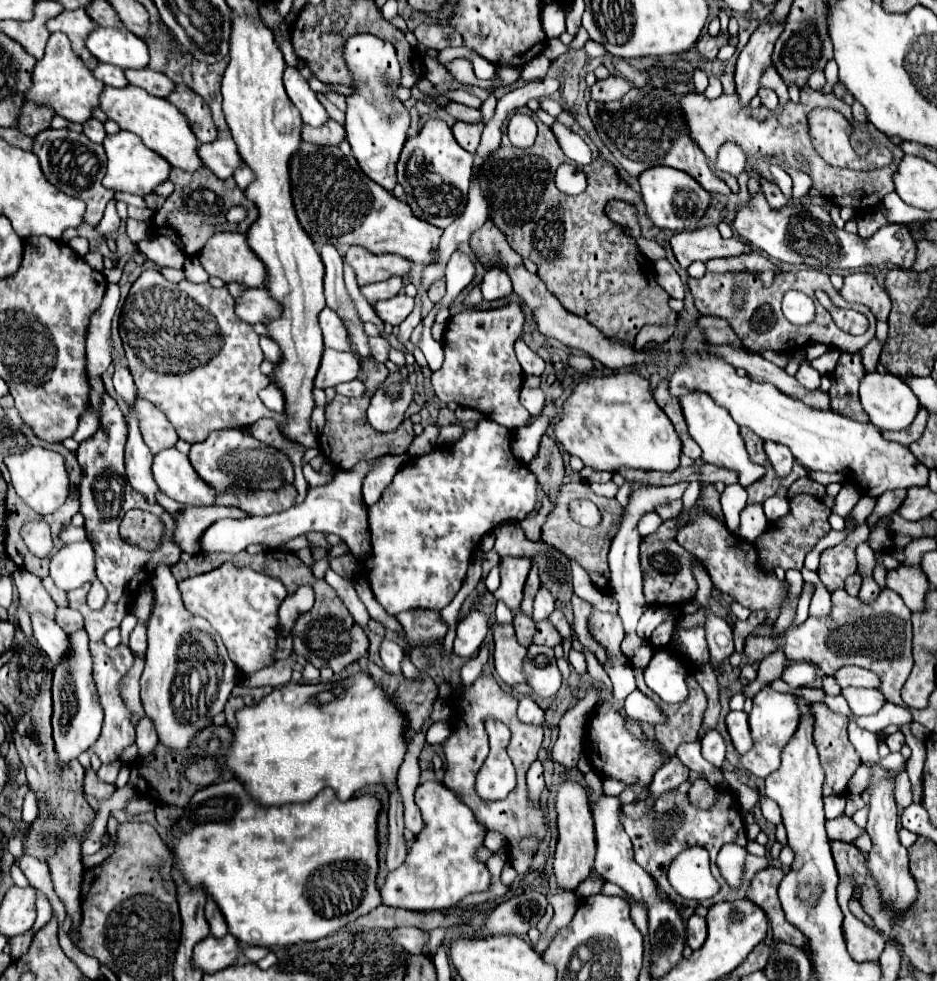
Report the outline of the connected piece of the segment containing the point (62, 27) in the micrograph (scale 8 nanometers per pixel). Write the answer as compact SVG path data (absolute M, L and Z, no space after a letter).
M76 9L76 11L64 11L58 17L50 19L46 23L46 27L54 33L54 31L62 31L70 37L72 41L72 49L76 55L82 57L82 61L86 63L86 67L92 71L98 65L98 59L86 49L84 41L86 37L96 29L96 23L88 17L88 13L84 9Z

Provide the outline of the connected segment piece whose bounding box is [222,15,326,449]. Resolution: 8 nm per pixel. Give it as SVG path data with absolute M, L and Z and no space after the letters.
M250 15L234 17L230 59L222 79L222 109L244 163L256 173L256 181L246 189L246 197L258 207L260 217L248 231L248 245L266 265L266 289L284 307L282 317L266 325L270 339L274 339L282 349L282 359L274 365L272 373L272 379L286 397L288 423L282 425L282 433L310 449L318 447L318 439L310 431L310 413L314 409L314 375L324 351L322 331L318 325L318 311L326 307L322 289L324 263L314 247L314 241L300 227L290 195L290 159L294 157L294 151L300 149L304 123L300 111L284 91L284 69L286 61L274 43L272 31Z

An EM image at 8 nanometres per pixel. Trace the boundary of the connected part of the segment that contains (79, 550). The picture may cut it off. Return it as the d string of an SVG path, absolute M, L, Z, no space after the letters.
M88 541L64 545L52 555L50 577L62 591L72 591L88 581L94 581L94 549Z

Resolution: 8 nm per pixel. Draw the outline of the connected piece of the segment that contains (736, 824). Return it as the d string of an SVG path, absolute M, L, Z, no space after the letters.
M720 787L718 789L718 797L716 797L716 801L714 801L714 805L710 809L700 809L700 807L696 807L696 805L690 803L690 799L688 799L686 793L680 793L676 789L670 789L670 791L662 793L654 801L650 815L644 815L640 819L630 819L624 813L620 813L620 821L622 821L624 831L632 839L636 863L640 867L644 867L654 877L654 881L658 883L658 887L666 895L670 895L672 901L681 904L683 907L691 907L694 909L700 904L698 901L680 897L672 889L672 885L668 883L668 877L666 877L672 859L684 851L686 847L690 847L690 845L702 845L704 849L708 849L708 853L710 853L711 872L717 881L720 882L720 885L722 885L722 889L718 891L718 895L714 895L712 899L704 901L706 907L710 907L710 905L714 905L718 901L734 901L734 899L738 899L738 893L744 893L744 885L740 889L728 887L726 879L722 877L722 873L718 871L718 867L716 866L716 856L718 855L718 851L722 849L722 845L736 843L740 847L746 847L746 843L748 843L744 819L742 819L740 805L738 805L738 797L736 797L736 793L730 787Z

